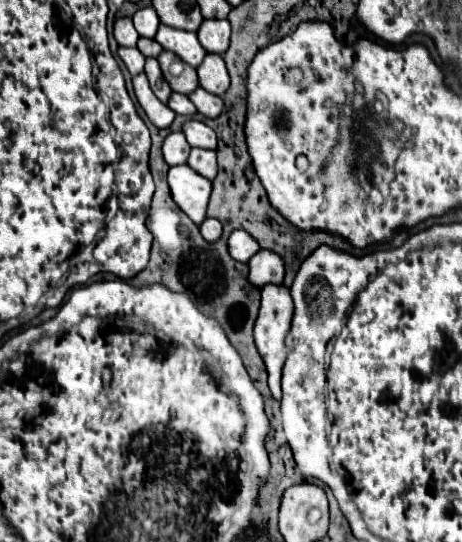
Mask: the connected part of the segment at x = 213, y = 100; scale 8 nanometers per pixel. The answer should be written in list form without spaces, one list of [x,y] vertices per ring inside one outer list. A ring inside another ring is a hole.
[[[198,87],[194,93],[190,93],[188,95],[190,97],[190,101],[196,105],[196,109],[202,113],[202,115],[206,115],[206,117],[218,117],[220,113],[222,113],[222,107],[224,107],[224,103],[222,103],[222,99],[218,97],[218,95],[212,95],[212,93],[208,93],[208,91],[204,91],[202,87]]]

